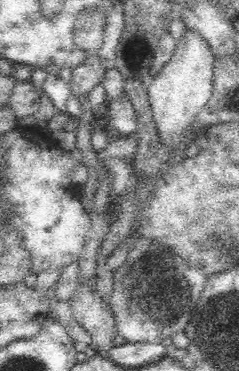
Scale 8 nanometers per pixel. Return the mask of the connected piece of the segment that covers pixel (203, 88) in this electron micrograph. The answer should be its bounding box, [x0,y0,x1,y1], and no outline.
[149,29,215,151]

